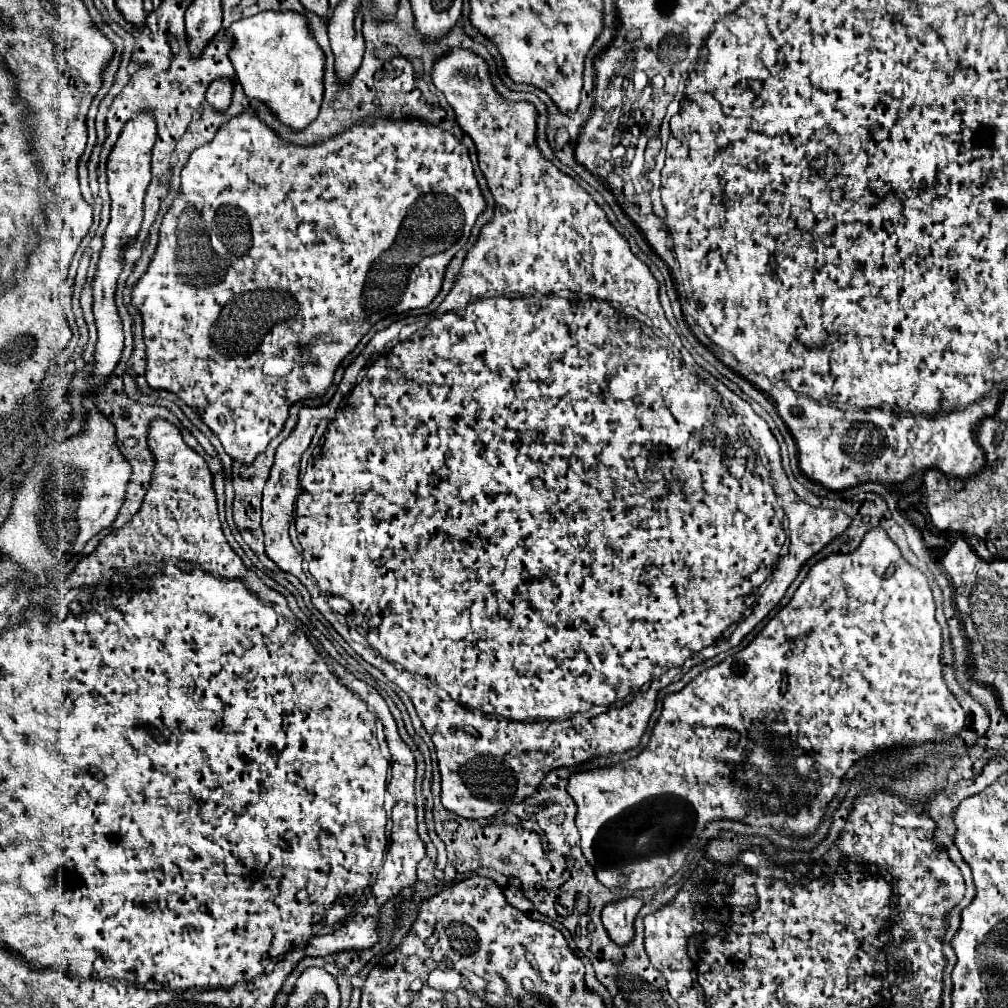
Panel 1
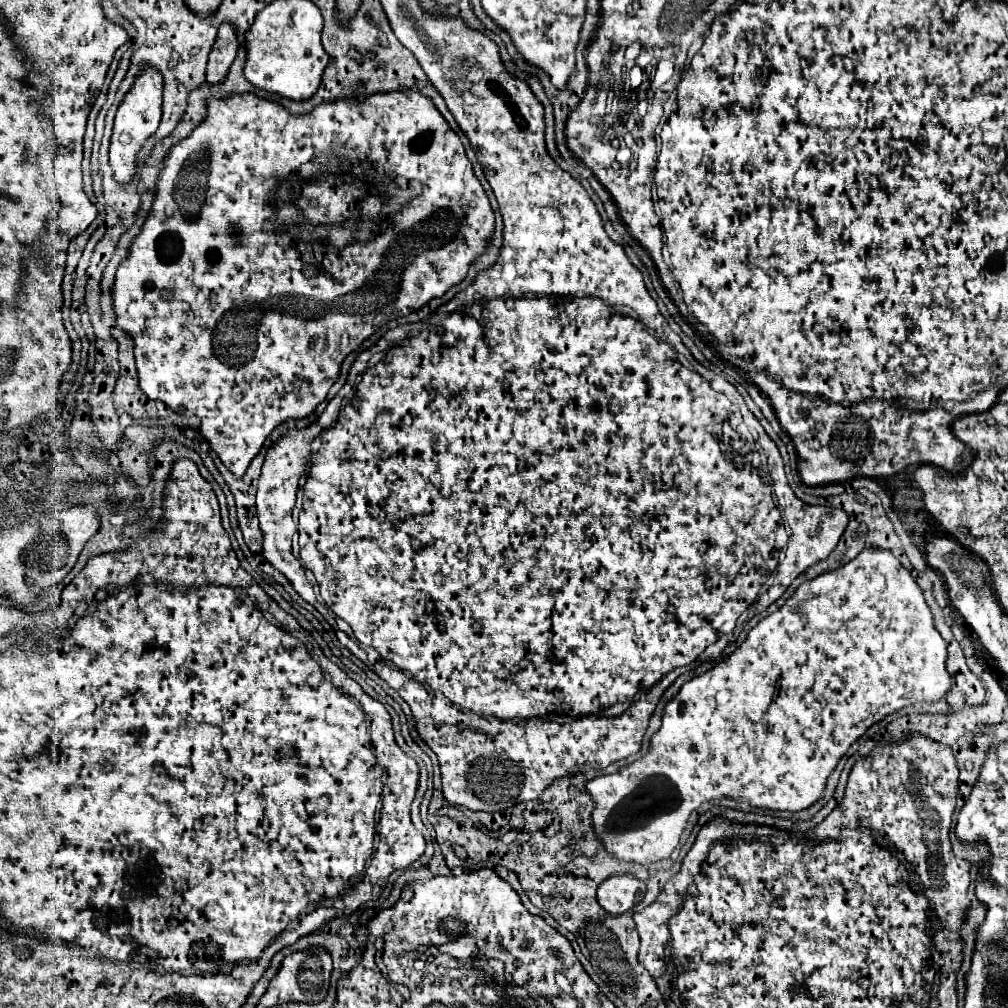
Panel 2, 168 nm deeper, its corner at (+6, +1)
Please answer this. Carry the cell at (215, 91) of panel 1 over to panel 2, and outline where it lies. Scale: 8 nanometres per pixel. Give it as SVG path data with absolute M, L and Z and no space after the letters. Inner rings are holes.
M220 24L220 32L216 36L216 44L210 52L210 60L208 60L208 70L206 70L206 80L210 84L220 84L226 74L228 68L232 64L232 60L236 58L240 40L238 40L238 30L234 24Z

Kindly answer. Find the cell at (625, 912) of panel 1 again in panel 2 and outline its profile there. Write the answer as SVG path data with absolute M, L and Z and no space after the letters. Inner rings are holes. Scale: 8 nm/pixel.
M614 874L598 886L598 902L612 916L636 906L646 892L646 884L632 874Z

